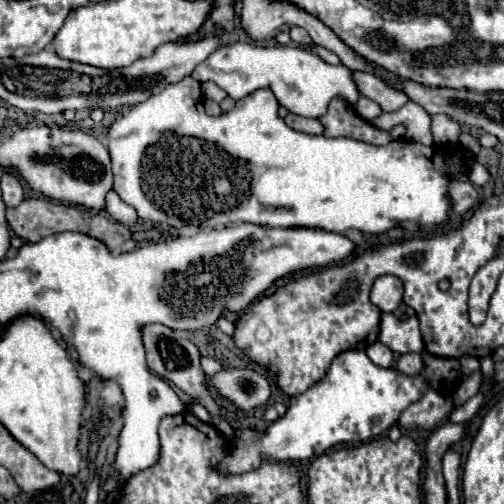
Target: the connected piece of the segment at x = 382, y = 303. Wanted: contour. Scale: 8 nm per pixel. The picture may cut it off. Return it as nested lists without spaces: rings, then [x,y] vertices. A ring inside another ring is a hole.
[[[384,276],[386,280],[376,280],[370,292],[372,304],[376,304],[382,312],[394,312],[402,302],[402,282],[396,276]]]

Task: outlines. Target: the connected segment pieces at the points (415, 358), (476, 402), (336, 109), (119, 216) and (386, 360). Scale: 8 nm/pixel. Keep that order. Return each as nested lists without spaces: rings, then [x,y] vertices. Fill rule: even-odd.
[[[402,354],[398,360],[396,360],[396,368],[402,372],[402,374],[420,374],[420,370],[424,368],[424,362],[422,362],[422,356],[420,354]]]
[[[478,392],[478,394],[476,394],[476,396],[472,396],[470,400],[466,400],[462,406],[454,408],[454,410],[452,410],[452,414],[450,414],[450,420],[452,420],[452,422],[458,422],[458,424],[462,424],[462,422],[470,420],[470,418],[478,412],[478,408],[480,408],[482,400],[484,400],[484,396]]]
[[[334,98],[328,106],[328,112],[318,120],[324,126],[324,136],[330,136],[330,138],[346,136],[346,138],[370,142],[376,146],[392,142],[390,132],[380,130],[374,124],[360,118],[344,98]]]
[[[114,190],[108,192],[108,196],[106,196],[106,212],[108,212],[114,220],[124,222],[126,226],[130,226],[130,224],[134,224],[134,222],[138,220],[136,210],[134,210],[130,204],[126,204]]]
[[[374,342],[372,346],[368,346],[368,348],[366,348],[366,354],[368,354],[368,358],[370,358],[374,364],[378,364],[378,366],[382,366],[382,368],[390,368],[392,362],[394,362],[392,350],[388,350],[388,346],[384,346],[382,342]]]

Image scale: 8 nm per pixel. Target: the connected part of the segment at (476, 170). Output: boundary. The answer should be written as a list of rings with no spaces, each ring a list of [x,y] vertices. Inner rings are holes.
[[[474,162],[474,164],[470,166],[470,182],[476,184],[476,186],[484,186],[488,180],[490,180],[490,172],[488,172],[482,164]]]

